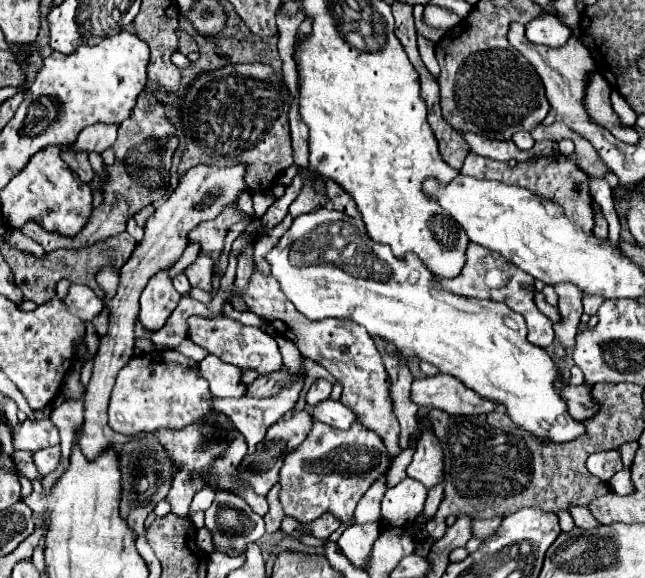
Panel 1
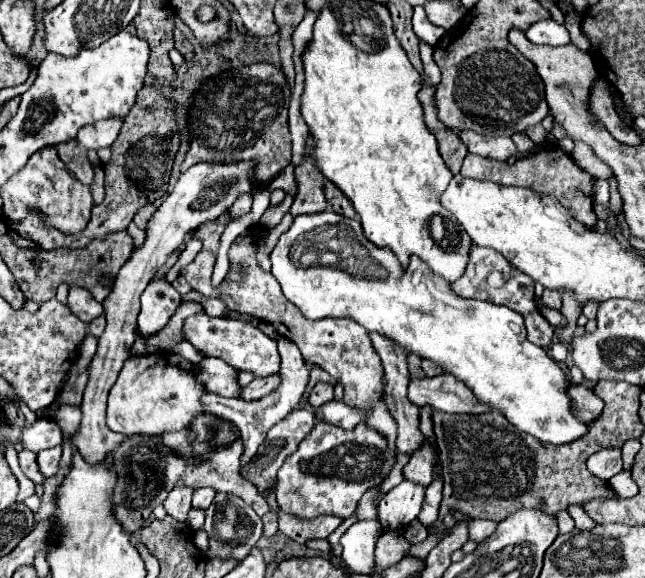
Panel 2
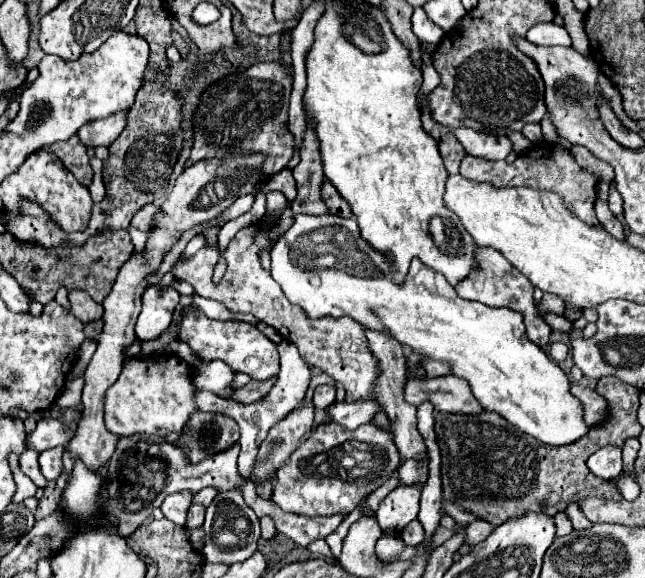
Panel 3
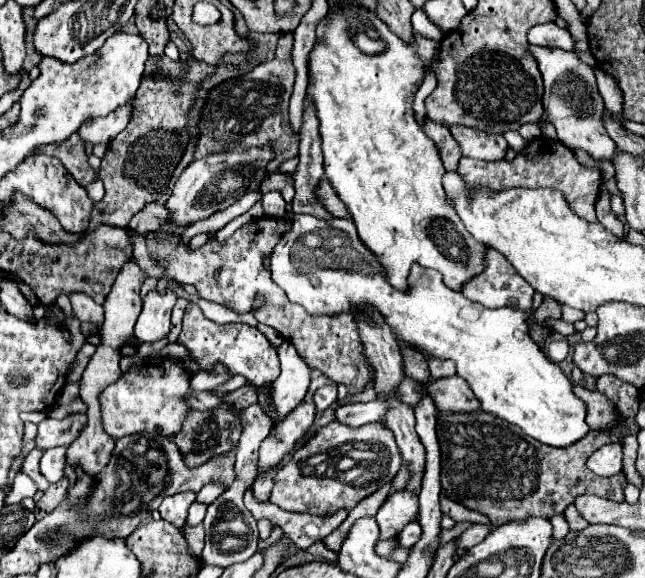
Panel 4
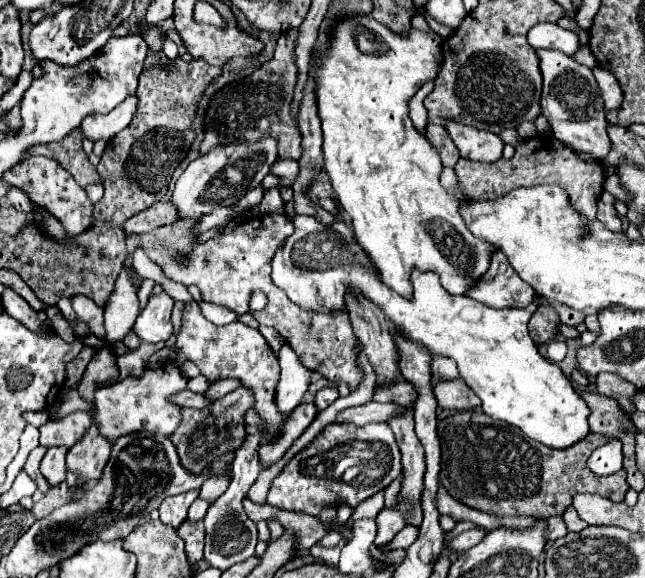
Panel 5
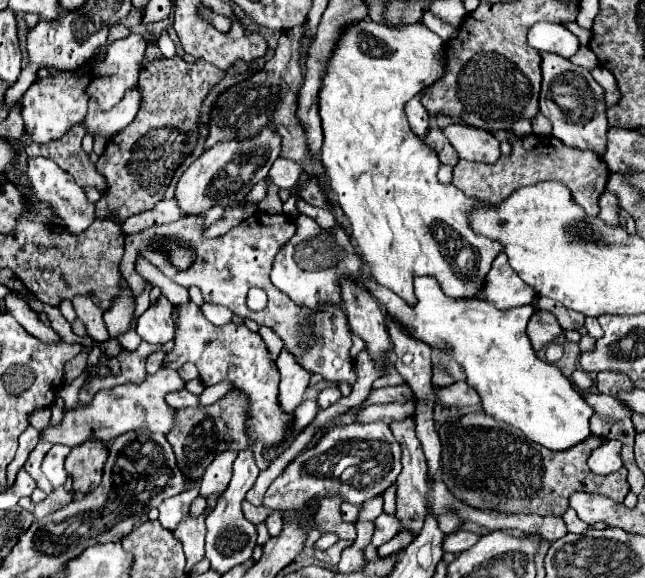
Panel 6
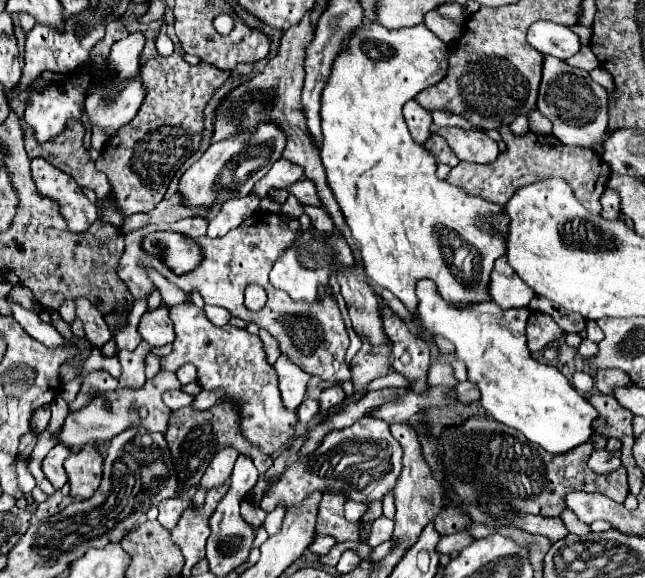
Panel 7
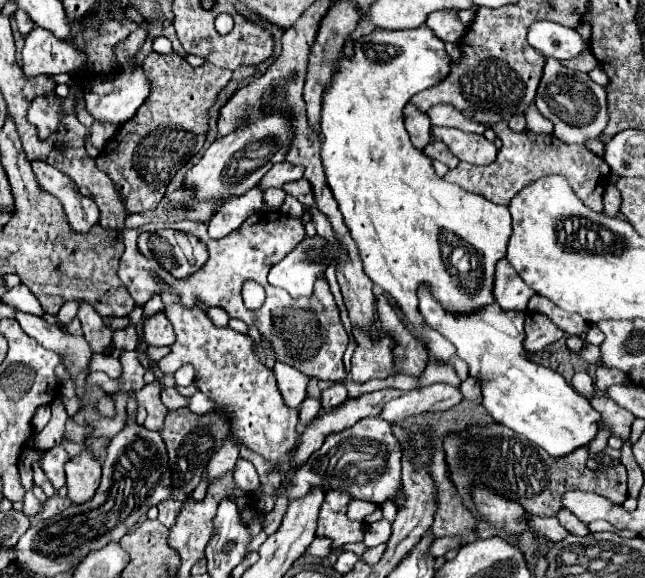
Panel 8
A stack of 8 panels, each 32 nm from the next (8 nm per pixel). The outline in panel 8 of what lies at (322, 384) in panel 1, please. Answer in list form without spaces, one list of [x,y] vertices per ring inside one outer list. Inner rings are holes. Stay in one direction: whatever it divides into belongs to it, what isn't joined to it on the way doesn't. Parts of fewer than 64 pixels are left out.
[[[334,384],[334,386],[326,388],[326,390],[322,390],[322,398],[320,398],[322,410],[336,408],[336,406],[340,406],[340,404],[346,402],[346,400],[348,400],[348,394],[346,394],[344,384]]]

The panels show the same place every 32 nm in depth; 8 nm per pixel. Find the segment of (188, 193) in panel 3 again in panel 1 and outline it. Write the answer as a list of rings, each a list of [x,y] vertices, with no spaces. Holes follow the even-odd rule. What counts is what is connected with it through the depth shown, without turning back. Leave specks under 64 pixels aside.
[[[196,166],[188,170],[178,188],[168,196],[166,204],[158,206],[156,212],[148,218],[144,226],[144,238],[136,244],[132,256],[128,262],[122,266],[122,278],[120,278],[120,288],[118,294],[108,302],[110,308],[110,328],[108,334],[100,340],[100,348],[96,352],[94,360],[94,370],[92,378],[86,386],[86,400],[84,400],[84,424],[82,424],[82,436],[78,440],[78,446],[82,454],[90,460],[96,458],[104,448],[108,446],[124,446],[129,440],[136,440],[146,436],[139,433],[131,438],[120,436],[112,432],[108,426],[108,402],[110,402],[110,392],[114,388],[116,374],[126,366],[126,362],[134,356],[134,322],[138,318],[138,298],[148,280],[162,268],[174,266],[180,256],[184,254],[188,244],[182,244],[192,228],[204,220],[212,220],[216,214],[220,214],[220,208],[224,204],[232,204],[232,200],[244,190],[244,180],[242,180],[244,168],[204,168]]]

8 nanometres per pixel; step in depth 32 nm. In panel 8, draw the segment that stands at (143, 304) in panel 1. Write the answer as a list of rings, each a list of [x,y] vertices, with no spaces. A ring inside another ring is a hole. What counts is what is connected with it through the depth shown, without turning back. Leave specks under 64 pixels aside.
[[[164,310],[144,318],[142,336],[144,336],[144,342],[148,342],[150,346],[172,346],[172,344],[174,344],[172,324],[170,324],[170,320],[166,318]]]

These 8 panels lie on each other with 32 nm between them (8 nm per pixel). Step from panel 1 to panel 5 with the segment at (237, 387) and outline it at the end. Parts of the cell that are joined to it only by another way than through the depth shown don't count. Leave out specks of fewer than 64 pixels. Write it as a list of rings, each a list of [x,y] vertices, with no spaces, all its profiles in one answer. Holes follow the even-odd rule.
[[[202,374],[196,376],[196,378],[190,378],[188,380],[188,388],[194,390],[194,392],[206,392],[214,382],[210,382],[210,378],[204,378]]]

